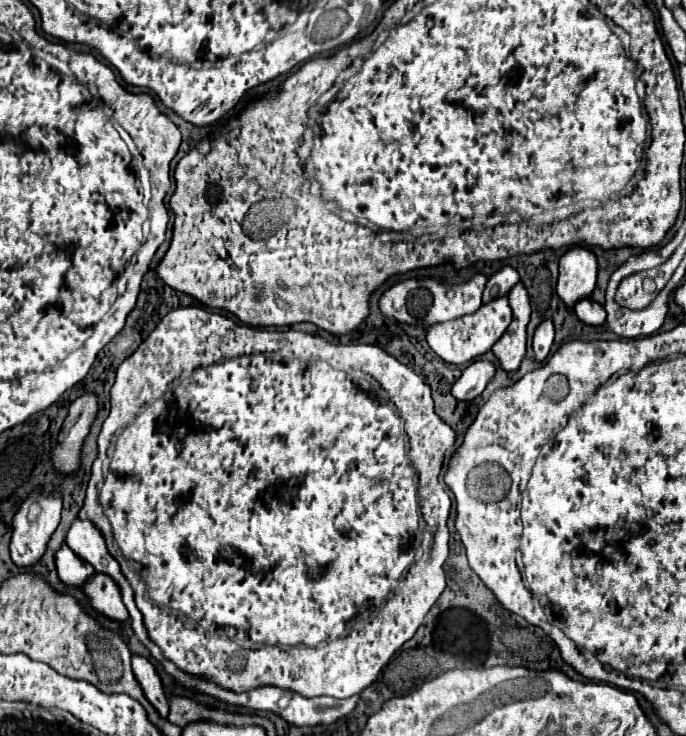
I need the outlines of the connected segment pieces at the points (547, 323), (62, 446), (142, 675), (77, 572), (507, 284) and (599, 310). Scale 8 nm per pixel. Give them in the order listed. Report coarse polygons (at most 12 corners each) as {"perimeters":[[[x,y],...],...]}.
{"perimeters":[[[552,320],[538,324],[532,342],[538,362],[554,342]],[[98,398],[70,404],[54,448],[60,474],[74,474],[82,440],[98,412]],[[134,654],[132,670],[146,698],[168,716],[162,680],[148,658]],[[66,542],[56,550],[58,576],[68,586],[82,586],[94,568]],[[512,266],[494,272],[484,290],[484,302],[504,296],[520,280]],[[582,298],[574,312],[582,322],[598,326],[606,320],[604,306]]]}

